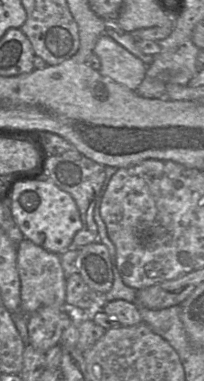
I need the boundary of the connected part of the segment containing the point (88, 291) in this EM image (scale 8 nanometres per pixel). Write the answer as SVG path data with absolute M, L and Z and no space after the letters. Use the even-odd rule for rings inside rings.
M79 273L66 278L66 305L73 310L73 322L81 318L90 318L103 310L106 295L92 290L82 279Z

